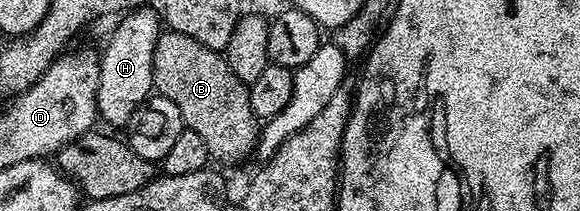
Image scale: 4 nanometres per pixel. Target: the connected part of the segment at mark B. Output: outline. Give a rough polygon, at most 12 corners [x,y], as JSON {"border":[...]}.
{"border":[[162,30],[153,85],[210,160],[256,152],[248,86],[222,52]]}

